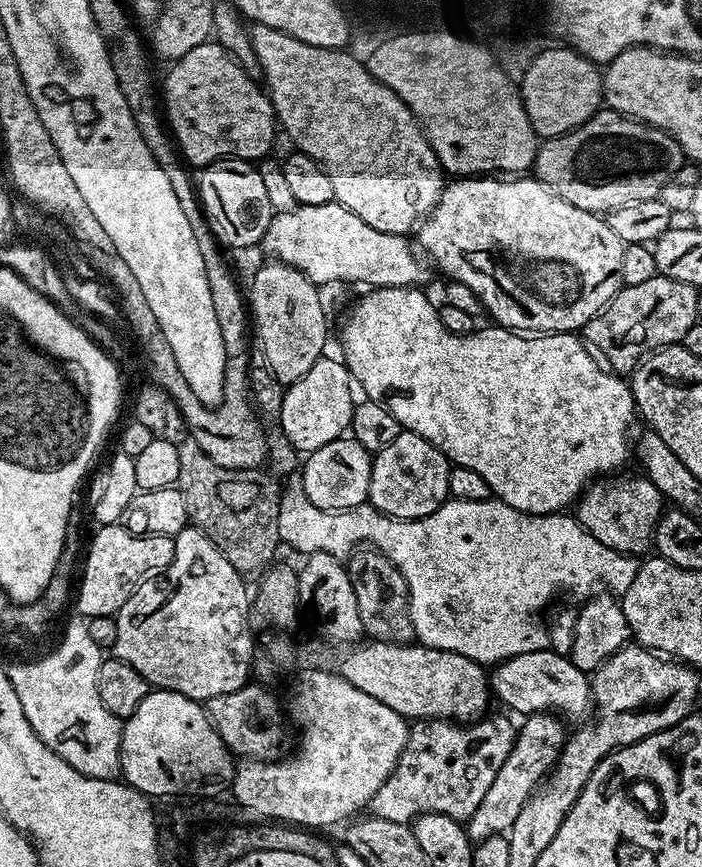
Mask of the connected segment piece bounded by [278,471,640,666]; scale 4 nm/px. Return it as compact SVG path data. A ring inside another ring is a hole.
M299 471L290 473L283 481L279 498L278 534L285 545L288 543L297 548L300 554L325 552L341 558L351 556L361 545L376 548L390 558L390 562L402 570L402 578L406 578L415 639L426 648L450 650L481 666L495 666L518 654L545 651L548 648L548 624L543 616L544 607L559 588L577 596L580 602L605 590L623 594L630 590L630 582L634 582L634 574L640 569L637 557L602 546L594 534L580 525L575 515L531 516L495 498L449 498L441 508L434 510L434 514L417 520L387 516L367 502L345 512L331 512L314 506L314 502L306 498L304 478Z

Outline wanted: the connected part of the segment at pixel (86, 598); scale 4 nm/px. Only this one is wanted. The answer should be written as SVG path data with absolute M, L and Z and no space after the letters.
M120 523L105 524L95 529L96 537L88 548L88 557L84 560L84 577L80 580L80 593L75 593L76 608L81 617L115 616L130 598L130 594L138 585L159 573L165 572L172 565L176 553L176 542L170 536L139 536L130 534Z

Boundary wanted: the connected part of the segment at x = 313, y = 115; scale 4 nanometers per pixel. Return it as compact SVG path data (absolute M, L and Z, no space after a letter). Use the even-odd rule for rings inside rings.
M253 23L250 28L250 35L252 45L254 46L254 54L260 63L262 80L266 85L266 91L272 101L272 110L276 114L279 127L286 134L290 134L290 138L295 142L299 151L317 160L326 170L326 174L330 178L330 183L334 186L334 194L336 195L335 203L346 206L346 210L358 214L358 218L362 218L362 222L374 226L374 230L382 230L386 234L398 234L399 236L411 233L411 228L413 227L413 231L423 221L424 217L431 212L433 206L438 202L438 198L442 194L446 183L446 176L441 169L440 160L428 144L428 138L424 135L424 129L416 123L416 117L413 116L412 111L400 101L398 94L394 94L394 90L387 88L381 80L373 78L367 67L361 61L359 64L348 53L348 50L310 46L290 34L279 32L265 24Z

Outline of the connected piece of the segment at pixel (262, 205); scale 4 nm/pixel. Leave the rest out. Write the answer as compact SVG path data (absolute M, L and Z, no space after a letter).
M229 158L218 160L203 169L198 180L198 199L202 215L211 225L212 235L225 248L248 248L251 244L259 245L263 241L266 230L274 215L270 206L270 198L266 194L266 186L262 183L262 174L255 163L247 160Z

